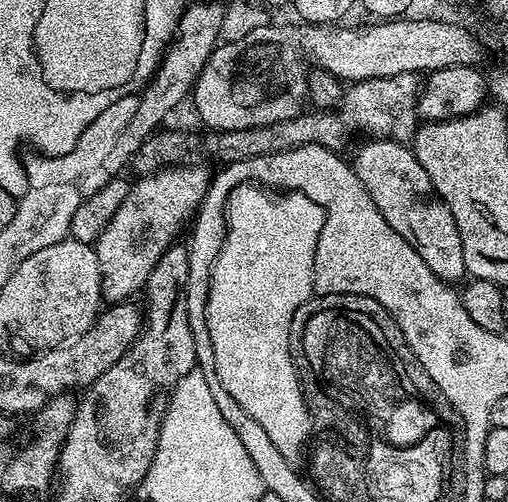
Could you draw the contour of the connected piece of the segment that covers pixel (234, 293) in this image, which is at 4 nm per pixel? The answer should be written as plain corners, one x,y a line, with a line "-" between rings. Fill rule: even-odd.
251,183
239,186
229,196
224,244
213,268
205,313
219,382
226,387
227,394
263,426
292,468
301,470
305,464
305,443
314,426
301,389
301,377
293,365
290,330
295,310
314,295
315,250
323,230
325,209
301,192
265,191
269,190

